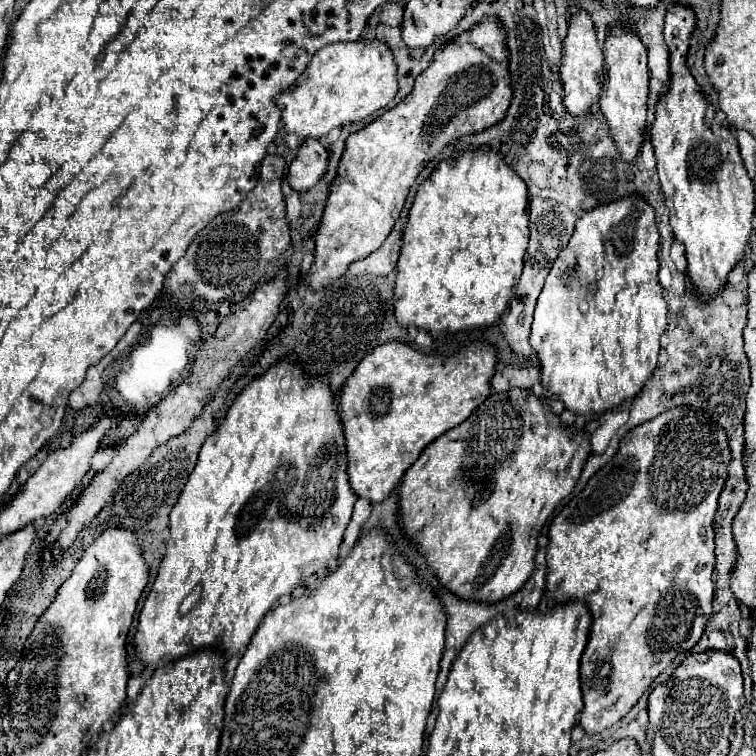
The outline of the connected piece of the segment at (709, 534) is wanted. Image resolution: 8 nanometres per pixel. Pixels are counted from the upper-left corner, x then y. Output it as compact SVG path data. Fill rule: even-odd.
M678 406L662 412L660 416L632 428L622 440L616 456L602 466L586 484L586 488L572 498L562 512L552 520L550 524L550 544L548 544L548 578L546 578L546 596L552 602L566 602L566 600L580 600L586 602L586 606L592 612L594 624L590 632L588 646L582 654L582 696L584 696L584 710L580 714L580 724L586 734L598 734L612 724L616 724L648 690L648 686L660 675L660 666L670 666L670 662L684 652L690 652L692 646L698 644L700 636L704 634L706 622L712 616L712 600L714 600L714 514L718 510L718 494L722 492L722 486L726 482L728 466L730 466L730 446L728 436L722 426L716 426L716 422L702 410L692 406Z

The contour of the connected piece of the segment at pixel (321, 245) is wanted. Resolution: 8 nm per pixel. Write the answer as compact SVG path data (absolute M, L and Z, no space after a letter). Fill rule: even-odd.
M484 18L436 50L432 64L416 78L412 92L396 108L348 136L320 228L314 234L316 254L306 274L310 286L322 288L342 276L354 260L380 248L400 216L408 188L428 160L446 144L500 122L510 100L506 32L498 18Z

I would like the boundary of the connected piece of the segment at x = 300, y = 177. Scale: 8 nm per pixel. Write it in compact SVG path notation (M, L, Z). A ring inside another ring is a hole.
M306 138L288 168L288 184L296 192L304 192L322 178L328 166L328 152L320 140Z

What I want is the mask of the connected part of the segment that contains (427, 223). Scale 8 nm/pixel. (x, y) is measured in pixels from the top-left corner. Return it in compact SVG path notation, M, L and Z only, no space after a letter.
M458 148L454 149L457 152L453 159L442 160L418 186L404 230L394 286L398 322L402 326L416 324L436 338L476 326L490 326L504 314L508 300L514 296L514 284L522 274L522 260L530 238L528 190L518 174L492 148L468 148L460 155Z

